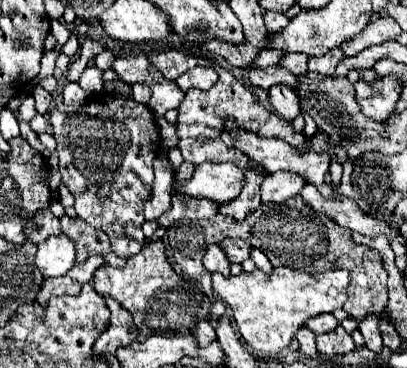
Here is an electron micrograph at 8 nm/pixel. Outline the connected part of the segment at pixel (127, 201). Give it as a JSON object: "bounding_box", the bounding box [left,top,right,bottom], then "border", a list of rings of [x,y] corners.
{"bounding_box":[49,98,161,258],"border":[[[113,98],[113,100],[111,100],[111,106],[105,106],[105,112],[107,112],[105,118],[101,118],[101,114],[99,114],[99,116],[85,116],[85,108],[83,108],[83,112],[77,112],[77,114],[67,114],[65,108],[61,108],[61,110],[49,110],[49,122],[51,122],[53,134],[55,134],[55,140],[57,140],[59,172],[61,172],[61,176],[63,176],[65,186],[69,188],[69,192],[71,192],[73,198],[75,198],[75,206],[73,206],[73,208],[77,210],[77,216],[83,218],[87,224],[91,224],[91,226],[103,230],[103,232],[109,236],[111,248],[115,250],[117,256],[121,256],[121,258],[131,258],[131,256],[139,254],[141,248],[145,246],[145,234],[143,234],[143,230],[141,230],[141,224],[145,222],[145,218],[143,218],[143,204],[145,204],[145,198],[149,198],[149,194],[151,194],[151,184],[153,184],[153,160],[155,160],[157,150],[159,150],[159,140],[161,140],[161,136],[159,136],[159,128],[157,128],[157,124],[155,124],[153,112],[151,112],[145,104],[135,102],[133,98]]]}

